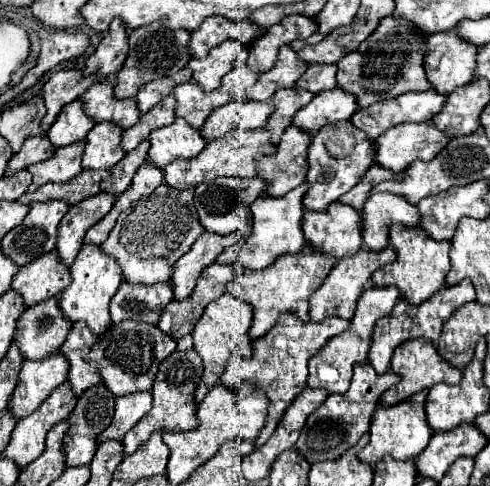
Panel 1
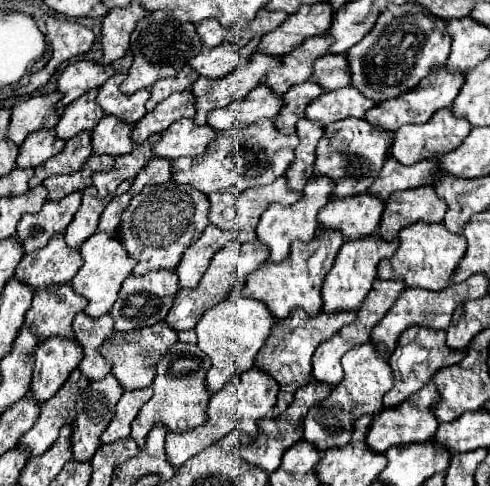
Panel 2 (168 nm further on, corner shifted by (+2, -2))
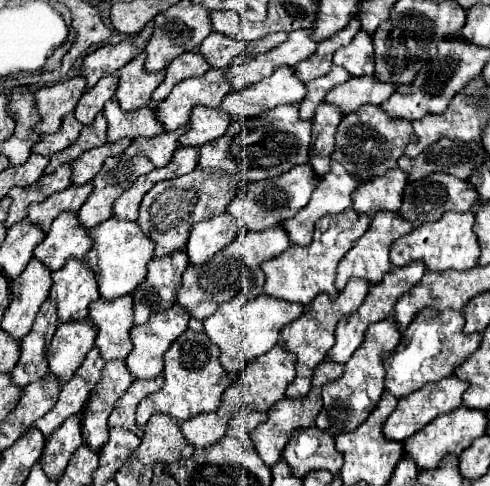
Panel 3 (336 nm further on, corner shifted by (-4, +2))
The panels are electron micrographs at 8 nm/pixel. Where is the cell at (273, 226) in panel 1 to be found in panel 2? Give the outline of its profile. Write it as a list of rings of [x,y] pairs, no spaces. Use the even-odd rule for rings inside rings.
[[[316,176],[316,178],[310,178],[310,182],[306,184],[306,190],[304,190],[304,198],[300,200],[300,204],[294,204],[294,206],[278,206],[278,204],[272,204],[260,218],[258,222],[258,240],[264,242],[268,248],[270,248],[270,258],[272,262],[282,262],[288,254],[290,254],[290,244],[294,240],[314,240],[316,238],[316,230],[318,230],[317,215],[319,211],[332,200],[332,194],[334,194],[334,180],[328,178],[328,176]]]

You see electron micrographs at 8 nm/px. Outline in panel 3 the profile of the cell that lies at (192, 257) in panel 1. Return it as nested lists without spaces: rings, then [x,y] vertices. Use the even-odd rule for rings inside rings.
[[[224,212],[210,220],[198,222],[196,228],[190,230],[190,238],[186,244],[186,254],[192,266],[208,262],[216,252],[232,244],[232,240],[242,232],[242,226]]]

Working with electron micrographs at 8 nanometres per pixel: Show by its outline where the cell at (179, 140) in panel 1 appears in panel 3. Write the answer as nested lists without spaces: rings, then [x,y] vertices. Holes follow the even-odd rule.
[[[196,106],[192,110],[190,116],[190,128],[184,136],[180,136],[180,144],[182,146],[202,146],[206,142],[212,142],[216,138],[220,138],[226,128],[230,124],[228,114],[214,110],[214,108],[204,108],[204,106]]]

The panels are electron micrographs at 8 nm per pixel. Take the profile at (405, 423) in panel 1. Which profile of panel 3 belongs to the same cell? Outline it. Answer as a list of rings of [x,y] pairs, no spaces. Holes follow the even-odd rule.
[[[448,376],[444,380],[438,380],[436,384],[426,384],[424,388],[420,388],[420,392],[414,392],[412,396],[400,398],[396,410],[388,416],[388,420],[384,424],[384,430],[382,430],[384,436],[388,440],[396,440],[396,442],[406,440],[414,432],[418,432],[420,428],[424,428],[426,424],[430,424],[436,416],[448,414],[448,412],[456,410],[462,404],[464,390],[466,390],[466,384],[462,380],[458,380],[456,376]]]

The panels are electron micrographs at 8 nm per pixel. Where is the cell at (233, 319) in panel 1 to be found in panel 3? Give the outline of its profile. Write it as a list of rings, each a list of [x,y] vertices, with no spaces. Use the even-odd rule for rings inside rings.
[[[240,292],[236,298],[220,304],[218,310],[204,320],[204,332],[208,334],[210,342],[220,348],[220,364],[224,366],[224,370],[236,378],[250,360],[266,354],[278,344],[280,328],[296,320],[302,310],[304,306],[300,304],[290,304],[272,296],[256,296],[252,300],[244,300],[244,295]]]

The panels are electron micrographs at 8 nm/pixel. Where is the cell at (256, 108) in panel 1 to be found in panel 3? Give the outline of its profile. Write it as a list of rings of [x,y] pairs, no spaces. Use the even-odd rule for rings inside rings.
[[[280,66],[272,76],[246,86],[236,94],[228,94],[220,110],[226,112],[232,120],[264,114],[280,104],[298,104],[306,94],[306,88],[300,80],[292,76],[292,68]]]

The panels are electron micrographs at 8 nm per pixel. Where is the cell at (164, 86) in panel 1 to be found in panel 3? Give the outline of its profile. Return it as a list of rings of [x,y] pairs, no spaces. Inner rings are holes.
[[[186,52],[186,54],[178,56],[178,58],[166,68],[166,76],[164,76],[162,84],[154,90],[152,100],[154,100],[154,102],[162,102],[162,100],[172,92],[172,88],[174,88],[178,82],[182,82],[182,80],[186,80],[186,78],[202,76],[202,74],[206,74],[208,68],[210,68],[208,62],[206,62],[200,54],[196,54],[196,52]]]

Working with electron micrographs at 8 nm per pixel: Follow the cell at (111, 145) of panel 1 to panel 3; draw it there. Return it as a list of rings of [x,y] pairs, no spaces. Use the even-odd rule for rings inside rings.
[[[116,98],[104,106],[104,118],[108,122],[108,142],[116,142],[120,138],[154,138],[164,132],[152,108],[122,112]]]

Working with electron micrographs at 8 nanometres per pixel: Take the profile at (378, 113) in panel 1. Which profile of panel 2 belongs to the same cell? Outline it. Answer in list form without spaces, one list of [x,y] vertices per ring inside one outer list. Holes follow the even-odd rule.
[[[438,64],[422,80],[422,84],[418,84],[418,88],[414,88],[414,92],[404,92],[402,96],[396,96],[394,100],[386,100],[382,104],[376,104],[370,112],[366,112],[364,118],[370,124],[384,128],[384,130],[390,130],[390,132],[396,132],[404,124],[426,124],[436,110],[452,106],[452,102],[458,96],[464,82],[466,82],[466,78],[462,72],[452,72],[450,68],[446,68],[446,64]]]

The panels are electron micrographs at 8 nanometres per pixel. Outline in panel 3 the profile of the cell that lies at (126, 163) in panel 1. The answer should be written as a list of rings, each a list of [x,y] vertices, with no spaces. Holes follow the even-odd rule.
[[[180,126],[178,130],[172,132],[164,132],[160,136],[154,138],[140,138],[134,140],[130,144],[130,148],[126,150],[126,156],[138,156],[144,154],[154,166],[166,166],[174,154],[174,150],[178,148],[178,138],[188,130],[188,126]]]

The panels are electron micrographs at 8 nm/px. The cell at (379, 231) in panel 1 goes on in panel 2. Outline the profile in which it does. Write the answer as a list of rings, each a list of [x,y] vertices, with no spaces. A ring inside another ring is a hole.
[[[434,186],[394,192],[382,214],[380,236],[394,240],[402,228],[412,226],[414,222],[442,222],[446,210],[448,204],[434,192]]]

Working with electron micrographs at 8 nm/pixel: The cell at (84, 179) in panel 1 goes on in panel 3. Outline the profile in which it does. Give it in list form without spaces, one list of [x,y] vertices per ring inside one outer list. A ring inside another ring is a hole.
[[[118,140],[114,144],[106,142],[104,146],[98,146],[98,148],[84,152],[84,156],[80,156],[76,162],[72,162],[72,184],[84,184],[84,182],[94,180],[94,176],[102,168],[104,160],[108,156],[122,154],[128,146],[130,146],[130,140]]]

